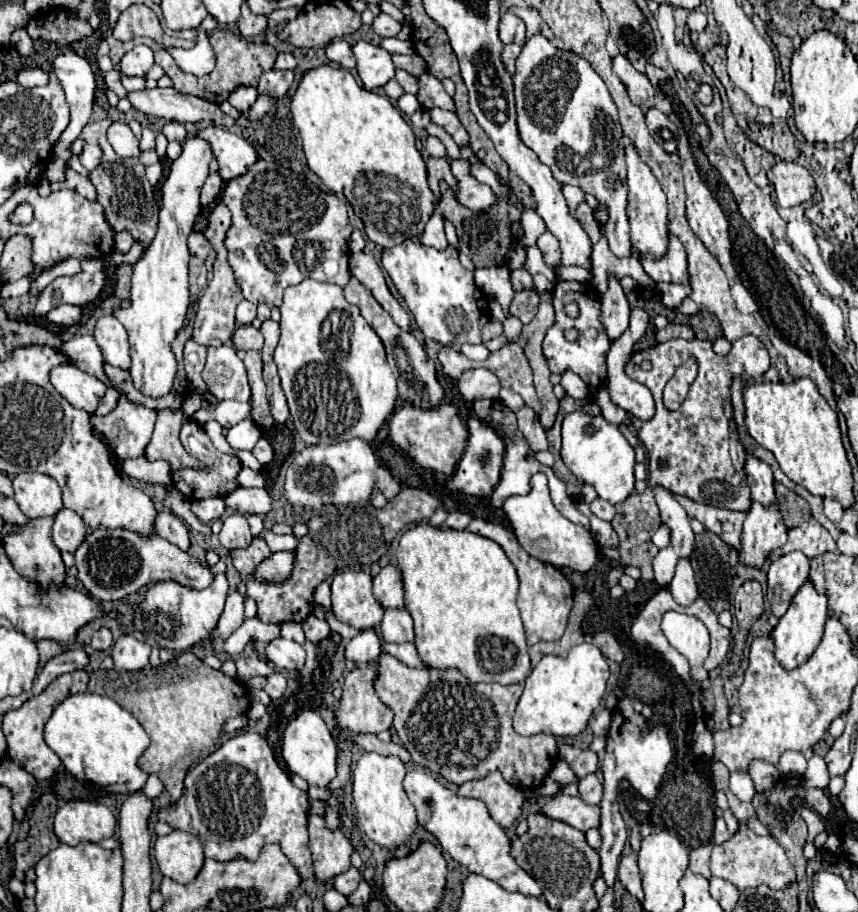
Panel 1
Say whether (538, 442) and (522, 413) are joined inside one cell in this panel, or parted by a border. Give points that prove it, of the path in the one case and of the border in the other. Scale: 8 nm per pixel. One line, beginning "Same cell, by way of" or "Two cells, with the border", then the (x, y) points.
Same cell, by way of (528, 429)

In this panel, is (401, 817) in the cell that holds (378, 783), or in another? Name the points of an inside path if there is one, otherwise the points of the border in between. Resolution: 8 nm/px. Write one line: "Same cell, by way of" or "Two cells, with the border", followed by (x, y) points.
Same cell, by way of (394, 805)

